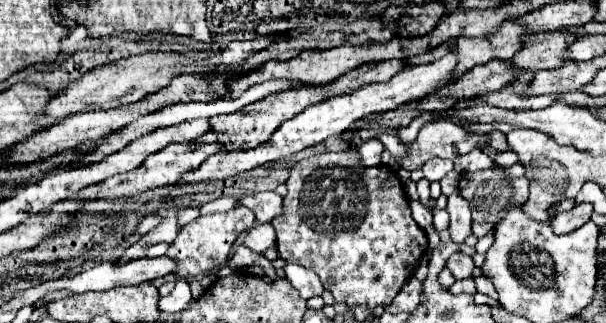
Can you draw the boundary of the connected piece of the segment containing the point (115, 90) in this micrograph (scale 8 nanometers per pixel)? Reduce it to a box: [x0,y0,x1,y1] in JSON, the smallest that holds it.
[44,35,274,119]

